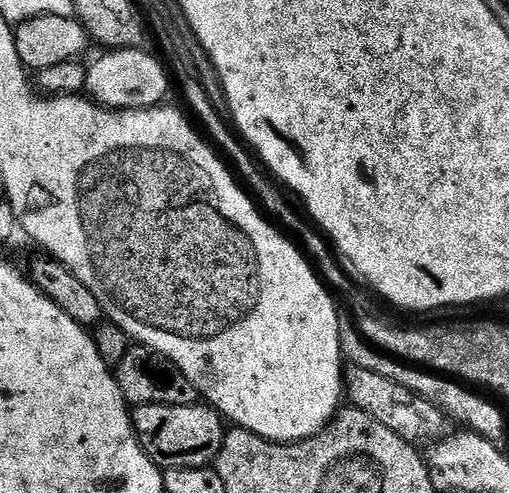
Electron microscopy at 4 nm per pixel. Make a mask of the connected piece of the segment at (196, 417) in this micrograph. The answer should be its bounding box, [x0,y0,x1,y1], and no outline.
[136,402,224,470]

